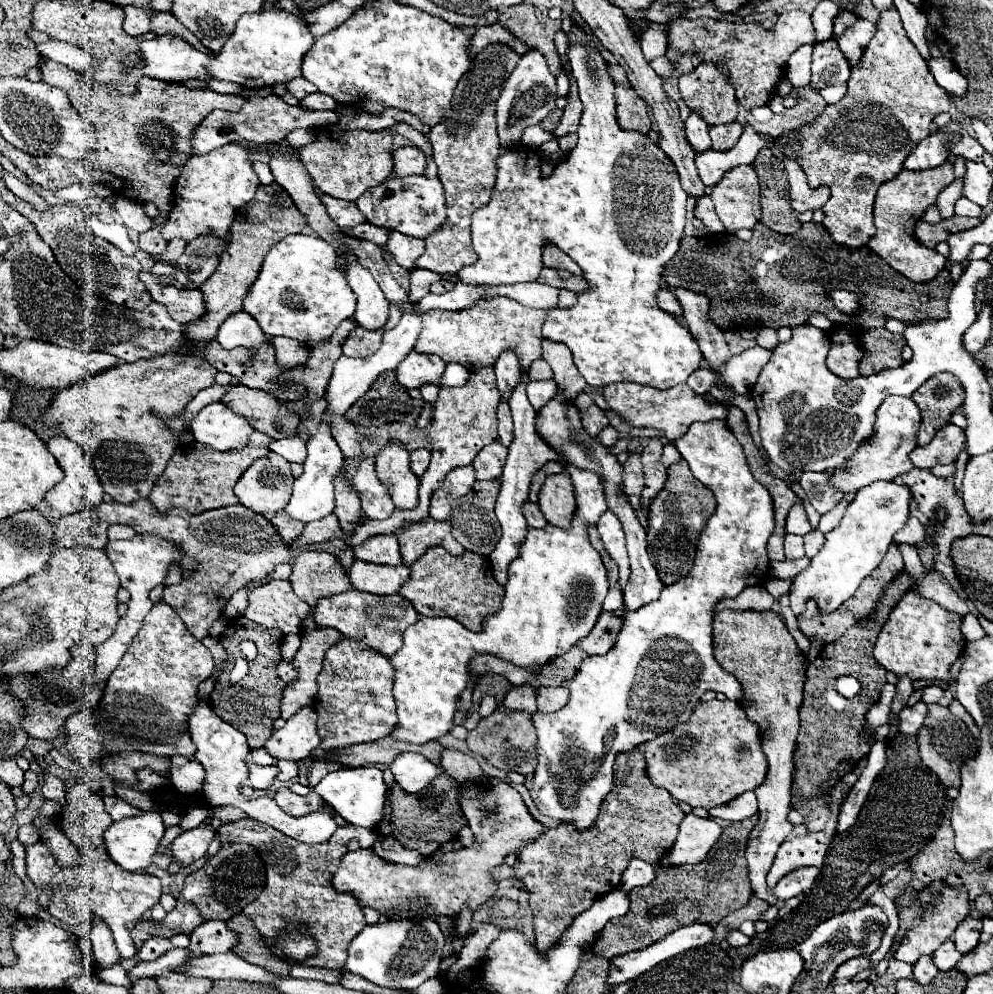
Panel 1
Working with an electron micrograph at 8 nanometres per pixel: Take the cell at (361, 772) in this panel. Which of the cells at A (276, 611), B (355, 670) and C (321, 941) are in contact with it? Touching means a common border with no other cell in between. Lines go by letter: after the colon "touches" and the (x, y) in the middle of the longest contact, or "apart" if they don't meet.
A: apart
B: touches (323, 776)
C: touches (360, 826)

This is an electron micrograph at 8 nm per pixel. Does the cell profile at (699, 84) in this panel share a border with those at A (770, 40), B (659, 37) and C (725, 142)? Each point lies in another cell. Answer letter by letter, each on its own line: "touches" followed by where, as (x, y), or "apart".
A: touches (724, 72)
B: apart
C: touches (722, 123)

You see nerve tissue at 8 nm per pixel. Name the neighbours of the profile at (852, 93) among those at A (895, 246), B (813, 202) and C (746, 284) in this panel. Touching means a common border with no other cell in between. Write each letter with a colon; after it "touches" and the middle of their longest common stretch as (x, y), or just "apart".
A: touches (873, 205)
B: touches (815, 186)
C: touches (837, 242)

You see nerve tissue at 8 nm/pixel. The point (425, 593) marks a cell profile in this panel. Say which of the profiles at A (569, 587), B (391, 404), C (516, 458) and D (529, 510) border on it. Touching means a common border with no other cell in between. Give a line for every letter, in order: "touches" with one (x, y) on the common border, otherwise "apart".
A: touches (463, 624)
B: apart
C: touches (492, 572)
D: apart

